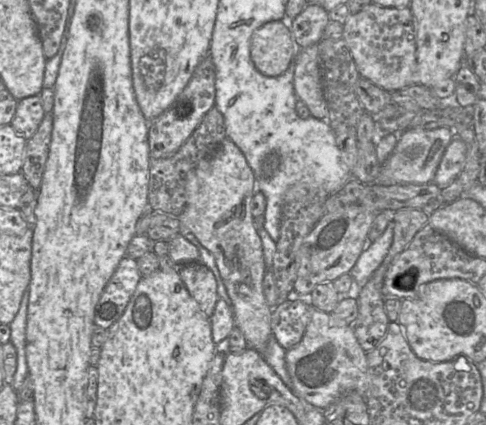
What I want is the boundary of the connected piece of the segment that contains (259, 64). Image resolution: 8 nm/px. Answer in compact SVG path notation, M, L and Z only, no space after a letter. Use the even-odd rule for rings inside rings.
M287 19L267 22L251 36L251 61L264 76L277 77L289 67L297 45Z

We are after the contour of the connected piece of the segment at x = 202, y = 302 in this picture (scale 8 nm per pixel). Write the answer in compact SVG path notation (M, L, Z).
M201 262L178 267L178 273L189 294L198 303L202 312L210 318L217 301L217 282L212 271Z

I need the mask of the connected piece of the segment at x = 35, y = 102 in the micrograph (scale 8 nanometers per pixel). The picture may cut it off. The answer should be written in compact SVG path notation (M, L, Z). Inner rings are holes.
M40 95L23 98L17 102L11 127L25 140L29 140L37 131L45 116Z

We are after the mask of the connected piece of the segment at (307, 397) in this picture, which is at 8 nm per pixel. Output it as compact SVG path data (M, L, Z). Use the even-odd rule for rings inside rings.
M311 305L311 318L301 342L286 352L285 361L293 383L293 392L303 402L316 408L326 408L349 392L357 392L365 399L368 388L366 353L359 345L350 326L337 327L330 324L331 315Z

